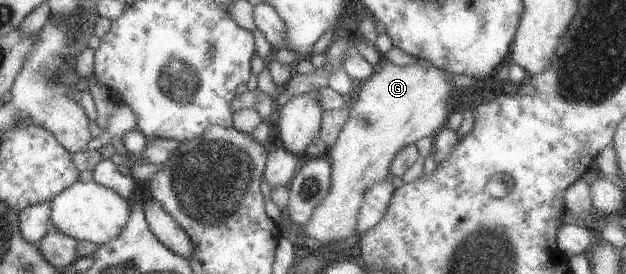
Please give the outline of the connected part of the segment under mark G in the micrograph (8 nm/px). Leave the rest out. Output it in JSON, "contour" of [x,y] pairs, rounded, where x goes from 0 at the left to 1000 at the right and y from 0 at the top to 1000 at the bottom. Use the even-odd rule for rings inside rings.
{"contour":[[[666,215],[652,241],[637,241],[621,219],[607,226],[597,270],[580,299],[575,336],[569,347],[569,372],[559,394],[556,438],[546,460],[537,518],[527,540],[527,613],[530,613],[530,672],[521,723],[505,752],[498,796],[489,825],[479,825],[476,861],[492,861],[526,898],[540,891],[548,876],[572,854],[572,766],[578,752],[581,693],[601,664],[613,664],[623,650],[623,602],[629,569],[647,533],[663,526],[677,496],[693,500],[698,482],[712,460],[717,427],[716,358],[722,350],[725,307],[719,292],[720,263],[700,255],[693,241],[674,241]]]}

